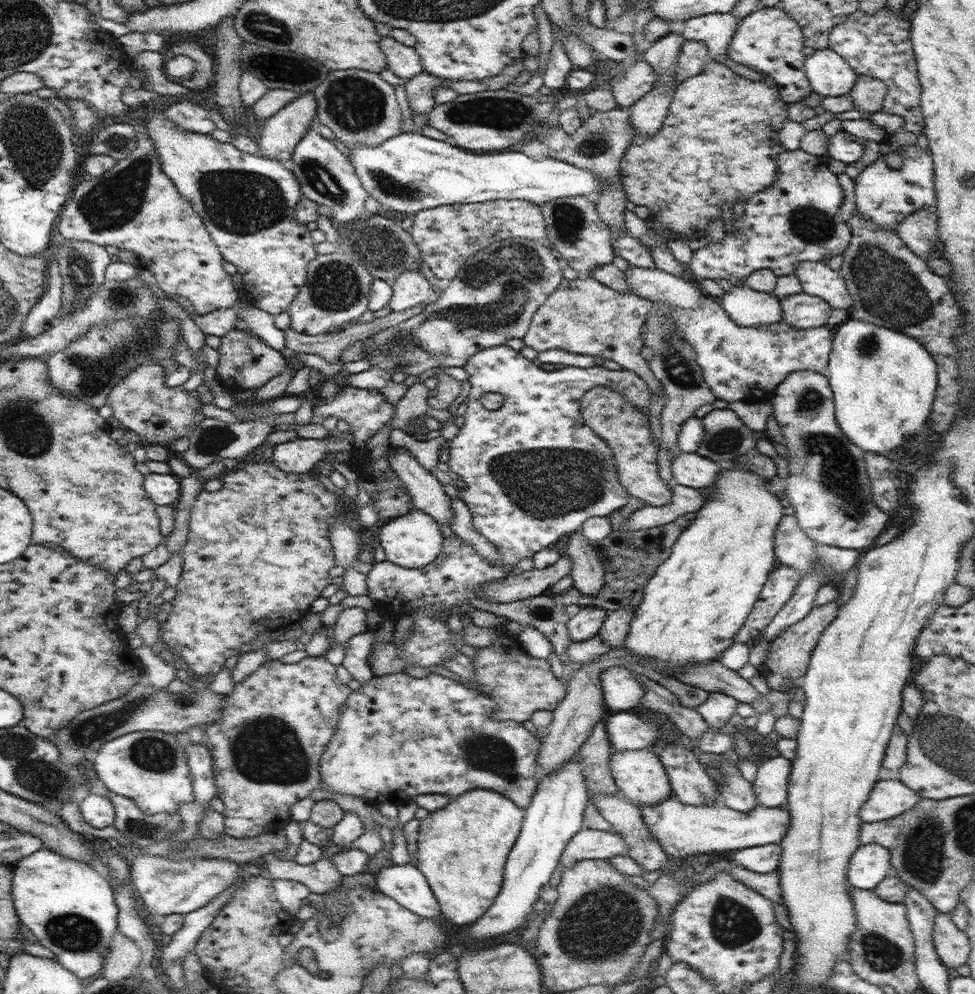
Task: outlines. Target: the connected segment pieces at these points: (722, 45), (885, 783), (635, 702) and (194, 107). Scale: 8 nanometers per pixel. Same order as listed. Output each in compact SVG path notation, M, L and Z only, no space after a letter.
M732 13L705 14L682 20L682 36L685 40L701 40L708 47L709 58L723 60L726 65L731 64L727 55L732 37L736 32L739 18Z
M881 777L859 810L861 822L880 822L905 813L920 802L921 796L899 778Z
M613 666L601 674L601 690L607 709L628 711L642 706L644 685L635 677L636 673L624 666Z
M178 101L165 110L172 123L192 132L210 135L216 128L210 120L210 108L191 101Z

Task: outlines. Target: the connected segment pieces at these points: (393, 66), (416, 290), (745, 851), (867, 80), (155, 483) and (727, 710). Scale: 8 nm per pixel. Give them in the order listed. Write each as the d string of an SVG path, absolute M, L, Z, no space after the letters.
M390 35L381 37L380 44L387 66L402 81L410 81L414 76L422 73L422 61L415 47L406 46Z
M421 271L403 272L391 287L393 295L389 307L392 311L436 302L444 289L444 285L440 289L435 289Z
M768 843L764 846L752 846L737 850L732 863L748 870L766 874L772 872L779 865L782 847L779 843Z
M857 75L856 83L849 96L856 105L856 111L876 113L881 111L887 94L887 87L872 76Z
M149 473L143 480L144 492L154 504L173 506L180 496L179 481L172 473Z
M712 692L704 704L696 709L709 724L710 729L717 730L726 726L727 722L736 716L738 701L726 694Z

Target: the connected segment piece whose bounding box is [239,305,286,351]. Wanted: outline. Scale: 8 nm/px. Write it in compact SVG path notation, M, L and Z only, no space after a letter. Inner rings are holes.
M239 305L241 307L241 316L251 332L255 332L268 346L281 351L286 348L285 334L274 322L274 315L258 307L250 305Z

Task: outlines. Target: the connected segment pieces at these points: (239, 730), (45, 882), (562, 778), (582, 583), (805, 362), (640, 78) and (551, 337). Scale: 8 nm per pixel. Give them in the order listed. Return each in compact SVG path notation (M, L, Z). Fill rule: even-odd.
M308 656L300 659L296 663L284 663L278 659L267 659L264 661L256 672L247 676L242 682L236 683L232 694L225 696L224 705L222 707L222 716L216 721L208 723L205 726L205 732L208 740L203 743L210 751L213 760L214 778L217 788L217 798L222 800L224 804L223 815L225 818L224 833L227 836L244 840L244 838L256 838L268 833L274 833L283 830L291 821L291 806L308 796L315 788L321 786L320 761L324 754L328 743L331 741L333 734L336 732L339 723L340 706L346 703L352 690L344 685L337 675L336 666L332 665L324 656L313 657Z
M43 846L21 858L13 869L11 895L24 930L56 955L78 978L100 976L117 930L117 906L112 886L92 865L62 856Z
M579 750L577 756L558 772L551 772L539 779L532 802L524 810L525 815L518 839L509 852L503 868L500 892L492 906L471 926L470 942L494 938L517 928L524 928L528 923L526 918L535 910L540 890L542 886L548 884L552 872L559 865L563 850L570 839L585 828L582 817L590 796L580 759Z
M581 530L569 536L567 554L572 559L573 586L584 596L596 596L604 588L605 573L596 547L582 535Z
M704 293L700 308L674 309L671 317L694 349L705 383L717 399L762 403L770 401L778 384L794 371L813 370L827 374L834 333L828 325L802 329L781 319L774 324L740 326L722 308L720 300Z
M640 59L628 67L624 76L615 76L610 82L617 105L629 108L640 98L650 94L650 86L656 85L656 74L646 61Z
M591 276L573 280L563 278L560 286L534 313L528 332L522 338L523 344L538 353L561 349L613 360L644 379L651 394L661 395L661 382L650 370L649 362L641 356L645 348L645 320L652 309L651 300L640 298L632 291L616 292Z

